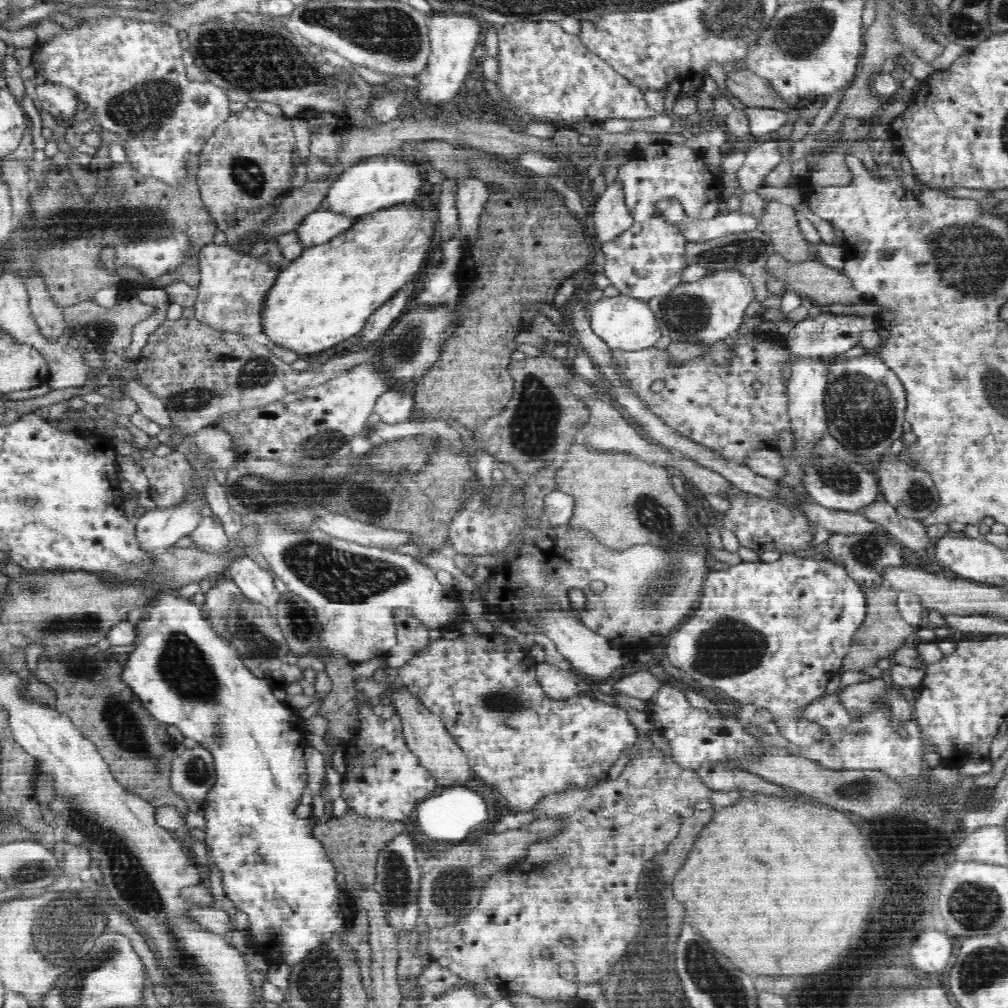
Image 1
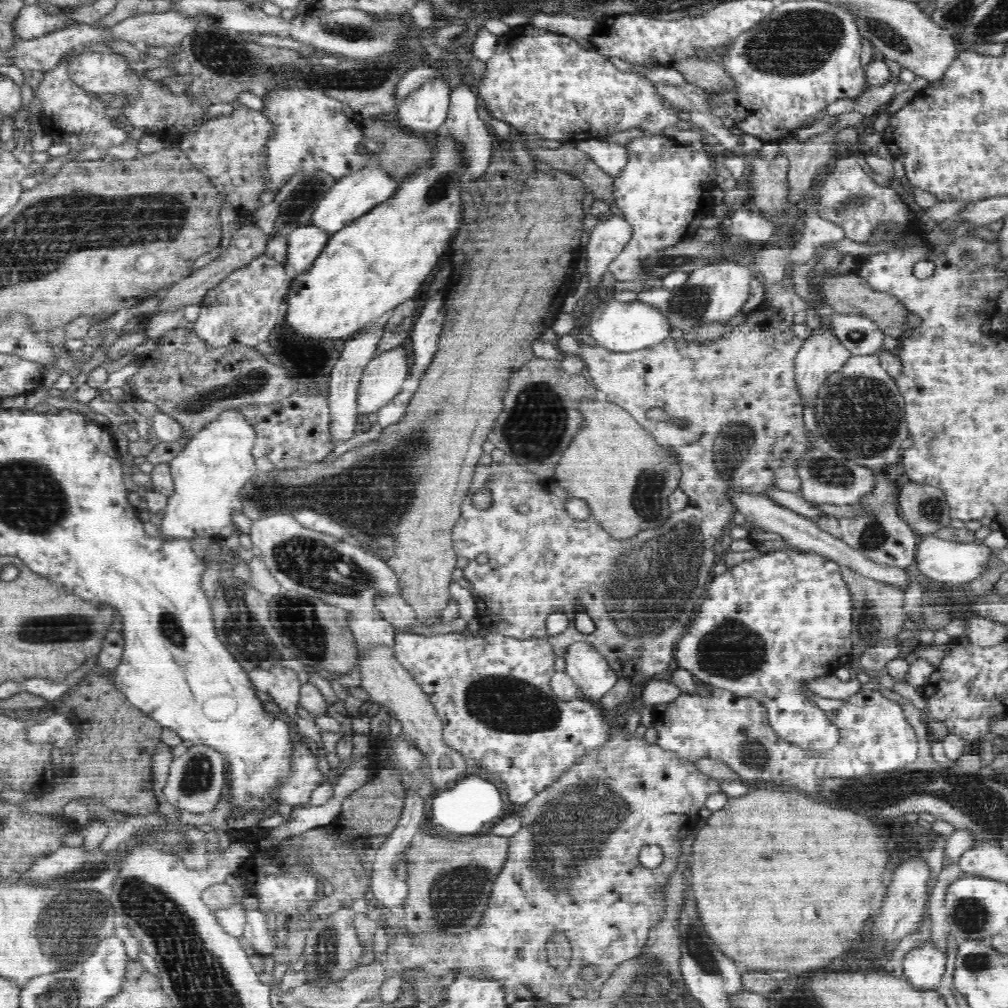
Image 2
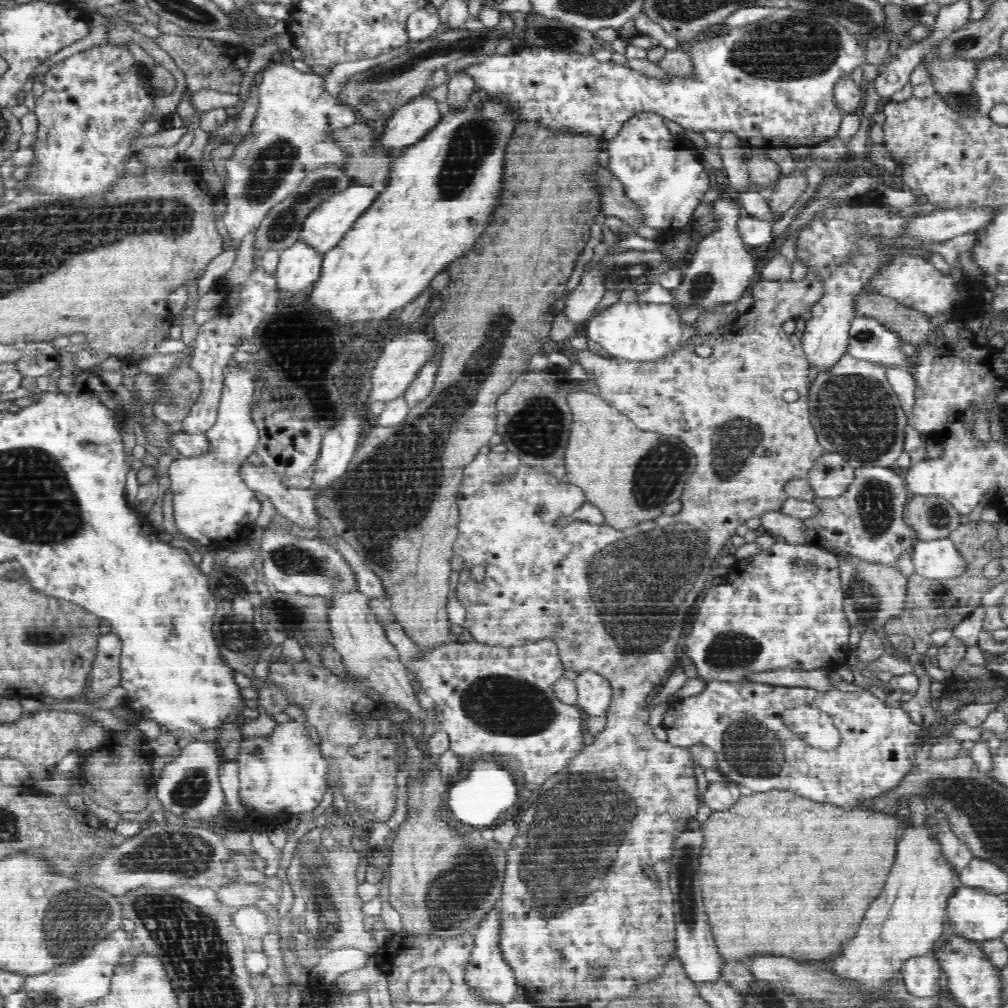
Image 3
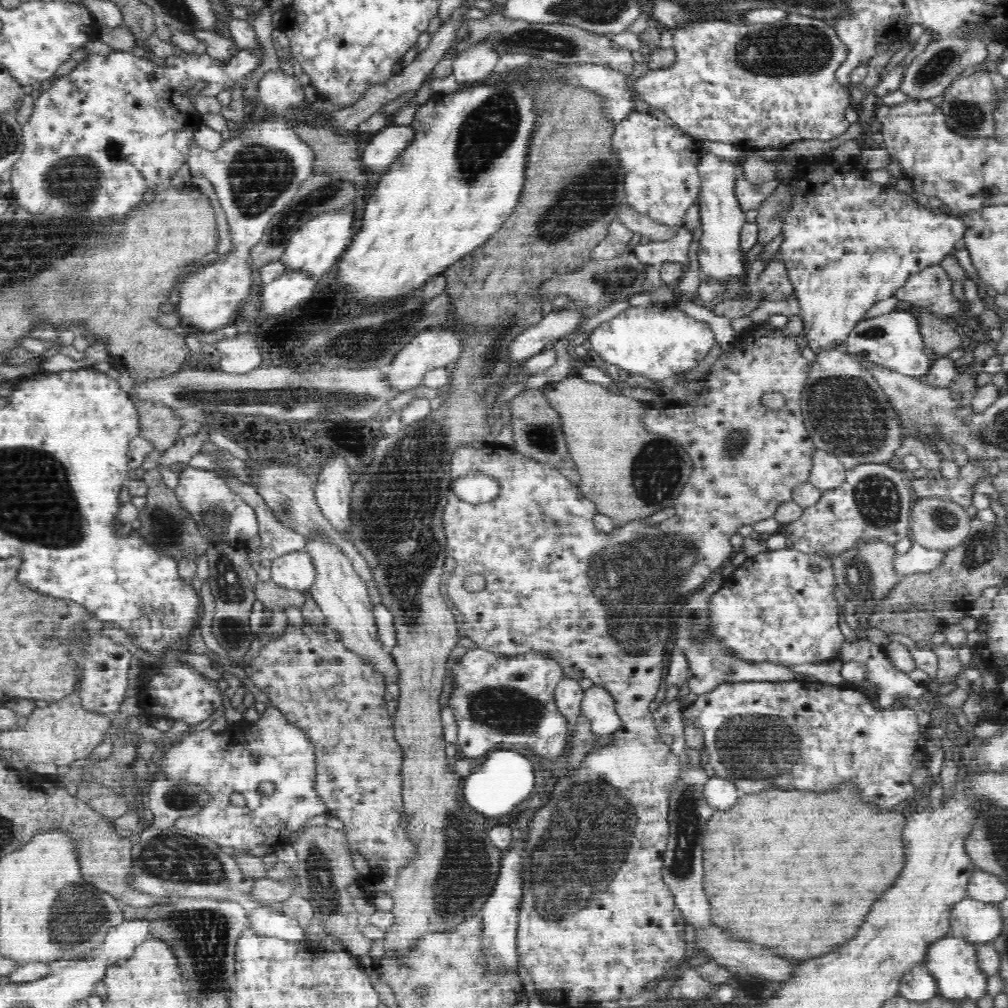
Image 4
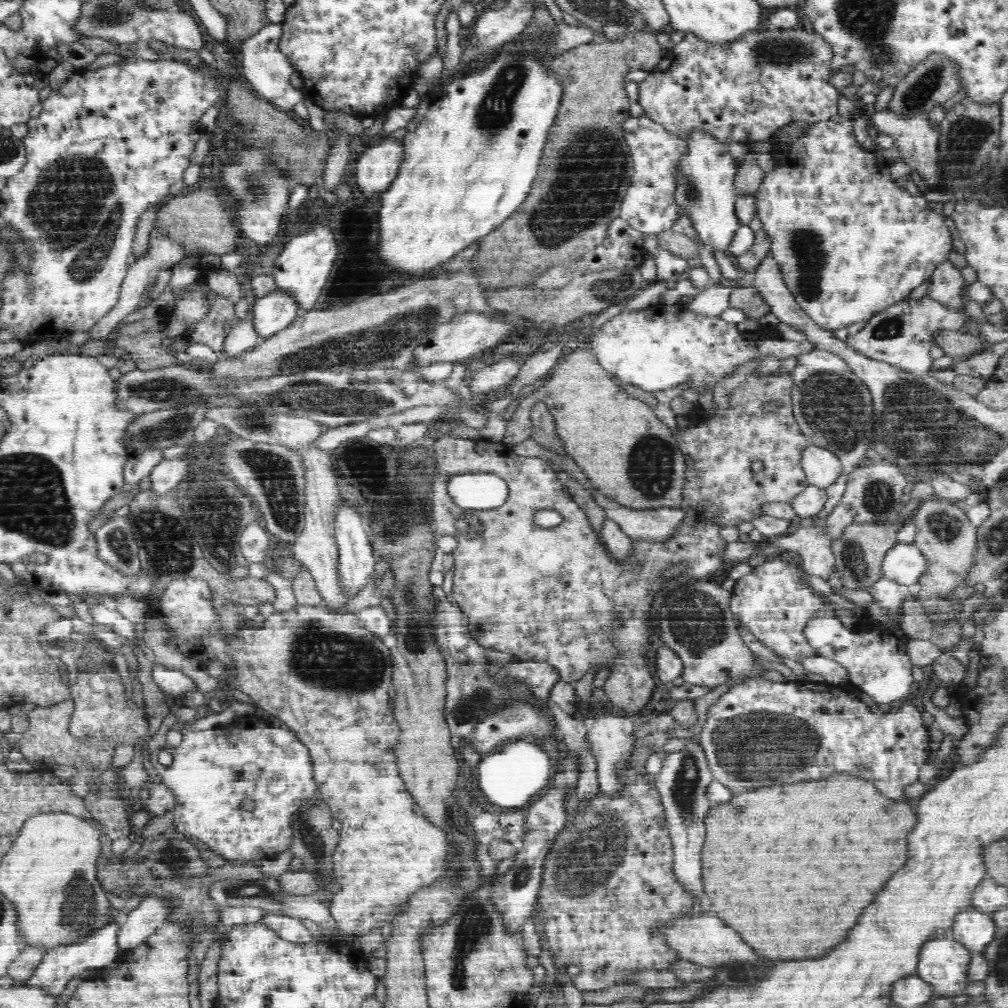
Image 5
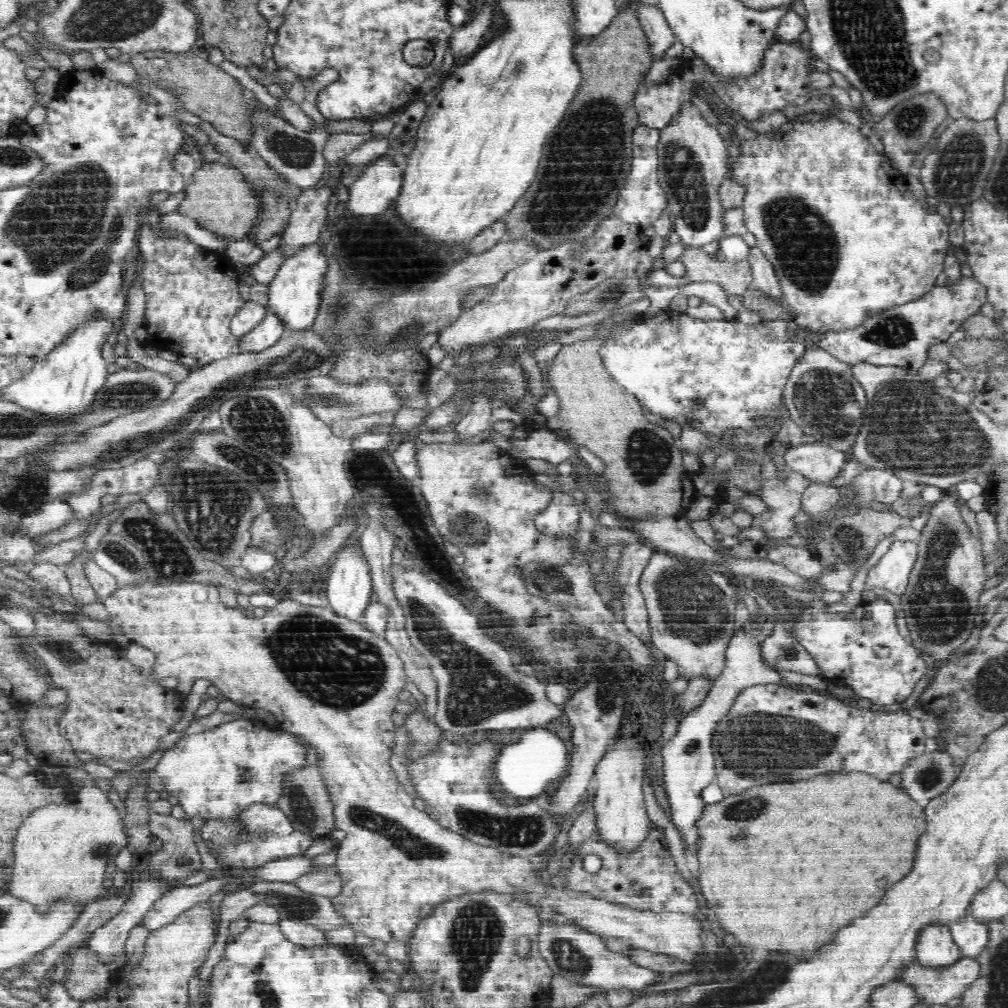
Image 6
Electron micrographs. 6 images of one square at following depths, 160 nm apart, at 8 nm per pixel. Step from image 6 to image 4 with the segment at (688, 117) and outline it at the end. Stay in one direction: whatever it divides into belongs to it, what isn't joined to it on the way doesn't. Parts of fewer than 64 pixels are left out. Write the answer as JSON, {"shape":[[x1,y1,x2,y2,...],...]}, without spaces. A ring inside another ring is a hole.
{"shape":[[712,153,703,154,698,166,700,190,697,204,702,227,699,249,702,256,698,256,704,274,712,280,726,280,730,276,740,276,746,272,744,268,744,254,740,252,740,232,746,223,745,212,739,206,735,191,736,174,738,168,734,161,722,160,722,157]]}

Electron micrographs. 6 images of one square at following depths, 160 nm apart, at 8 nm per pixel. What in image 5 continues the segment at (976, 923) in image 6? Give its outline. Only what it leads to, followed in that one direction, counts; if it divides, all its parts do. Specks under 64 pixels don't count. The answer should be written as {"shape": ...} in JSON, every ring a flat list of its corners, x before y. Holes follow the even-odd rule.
{"shape":[[968,907,958,912,949,933,971,953,985,951,996,934,992,913]]}

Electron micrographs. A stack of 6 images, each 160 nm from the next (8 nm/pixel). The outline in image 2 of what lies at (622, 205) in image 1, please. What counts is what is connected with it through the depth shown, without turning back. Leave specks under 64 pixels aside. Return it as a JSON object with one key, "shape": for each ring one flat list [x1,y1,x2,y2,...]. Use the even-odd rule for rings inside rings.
{"shape":[[611,212,598,216,597,225,593,228,587,243,587,265,586,276,589,280,589,288,598,287,604,277,604,273,609,270,609,264,621,250,624,250,625,244,632,238,631,224,621,216,613,215]]}

